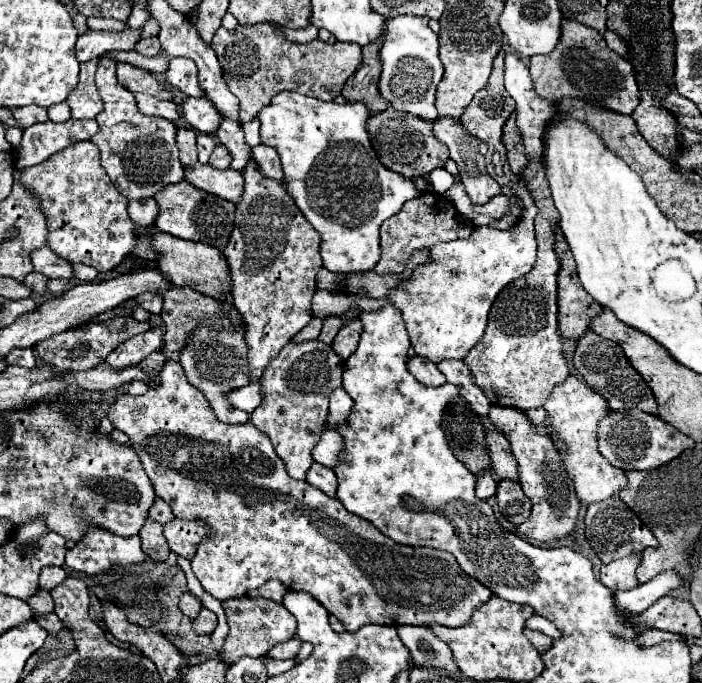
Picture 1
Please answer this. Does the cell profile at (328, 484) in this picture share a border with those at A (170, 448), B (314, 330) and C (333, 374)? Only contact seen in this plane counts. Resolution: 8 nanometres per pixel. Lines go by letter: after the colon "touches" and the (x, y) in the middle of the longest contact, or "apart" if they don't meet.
A: touches (319, 489)
B: apart
C: touches (308, 469)

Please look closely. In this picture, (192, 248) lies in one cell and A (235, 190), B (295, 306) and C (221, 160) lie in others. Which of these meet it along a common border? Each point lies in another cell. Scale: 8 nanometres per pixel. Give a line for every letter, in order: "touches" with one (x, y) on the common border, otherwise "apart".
A: apart
B: touches (229, 269)
C: apart

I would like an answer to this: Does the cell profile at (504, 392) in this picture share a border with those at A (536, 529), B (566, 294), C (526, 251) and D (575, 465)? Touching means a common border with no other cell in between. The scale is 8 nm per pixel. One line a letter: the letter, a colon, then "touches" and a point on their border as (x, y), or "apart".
A: touches (508, 406)
B: touches (557, 281)
C: touches (522, 275)
D: touches (553, 388)

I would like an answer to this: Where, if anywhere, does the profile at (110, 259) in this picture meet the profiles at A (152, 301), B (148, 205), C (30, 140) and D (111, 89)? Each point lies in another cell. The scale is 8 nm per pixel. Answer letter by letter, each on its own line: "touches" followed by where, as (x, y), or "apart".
A: apart
B: touches (130, 215)
C: touches (52, 153)
D: touches (106, 173)

